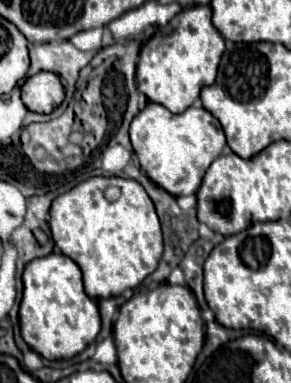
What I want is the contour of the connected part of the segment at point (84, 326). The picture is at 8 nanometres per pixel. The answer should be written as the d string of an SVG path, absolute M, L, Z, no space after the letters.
M48 254L24 268L24 294L20 300L20 334L24 342L46 360L68 360L92 344L100 332L100 314L82 286L82 272L64 254Z

